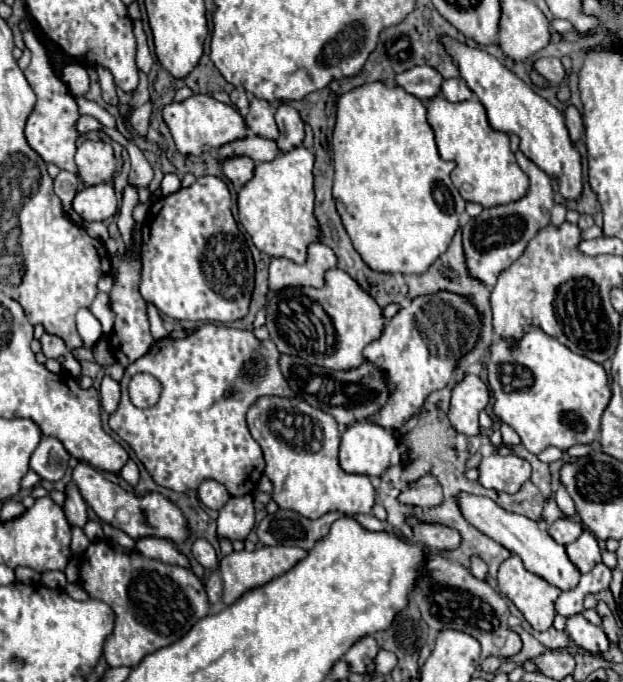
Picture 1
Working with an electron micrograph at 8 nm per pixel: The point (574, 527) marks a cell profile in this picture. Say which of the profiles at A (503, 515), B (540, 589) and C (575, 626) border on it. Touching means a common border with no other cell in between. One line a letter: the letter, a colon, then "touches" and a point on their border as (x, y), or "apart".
A: touches (552, 538)
B: apart
C: apart

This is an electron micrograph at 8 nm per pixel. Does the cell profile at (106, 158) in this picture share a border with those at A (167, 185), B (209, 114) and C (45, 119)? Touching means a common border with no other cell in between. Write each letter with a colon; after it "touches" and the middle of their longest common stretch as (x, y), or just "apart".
A: apart
B: apart
C: touches (75, 161)

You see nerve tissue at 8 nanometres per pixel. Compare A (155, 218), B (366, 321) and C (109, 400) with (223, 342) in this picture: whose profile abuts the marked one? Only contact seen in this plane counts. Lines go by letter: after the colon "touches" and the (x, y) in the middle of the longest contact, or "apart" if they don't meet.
A: touches (214, 322)
B: touches (275, 345)
C: touches (119, 398)

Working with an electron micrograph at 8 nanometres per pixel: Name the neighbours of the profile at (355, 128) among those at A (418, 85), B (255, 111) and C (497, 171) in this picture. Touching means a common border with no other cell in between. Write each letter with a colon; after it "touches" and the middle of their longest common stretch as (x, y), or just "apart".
A: touches (409, 93)
B: apart
C: touches (442, 157)

